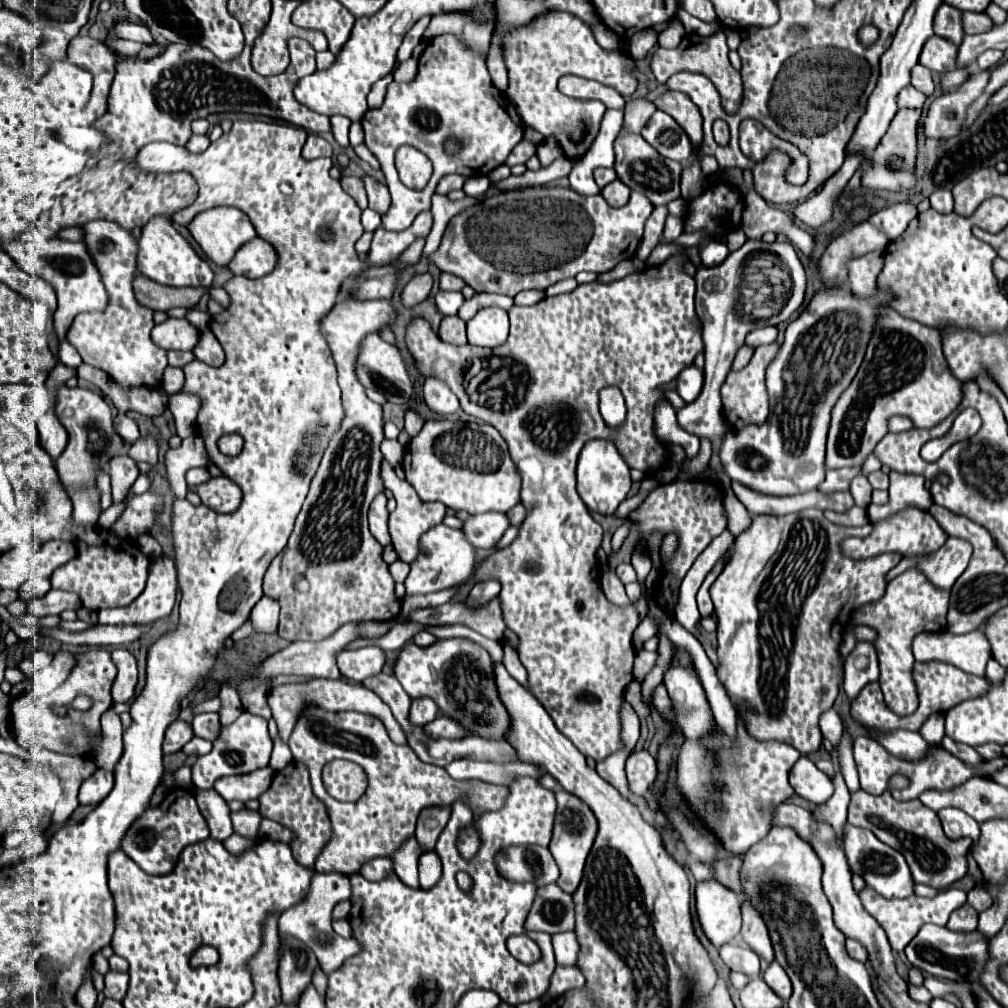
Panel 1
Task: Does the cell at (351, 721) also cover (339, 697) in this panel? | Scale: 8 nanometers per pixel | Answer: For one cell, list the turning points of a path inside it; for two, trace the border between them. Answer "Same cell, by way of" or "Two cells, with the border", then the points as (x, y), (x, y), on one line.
Two cells, with the border (303, 712), (307, 710), (307, 707), (321, 707), (322, 710), (335, 713), (354, 711), (362, 714), (371, 714), (382, 720), (388, 731), (388, 736)

